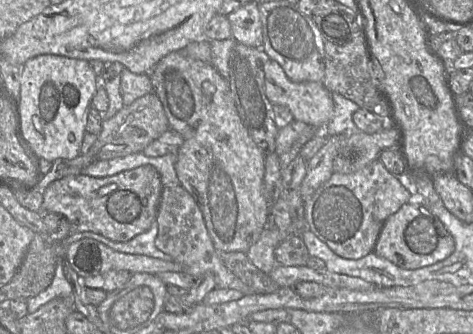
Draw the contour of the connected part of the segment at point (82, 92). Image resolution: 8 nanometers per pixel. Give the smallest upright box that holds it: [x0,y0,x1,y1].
[20,55,97,160]

